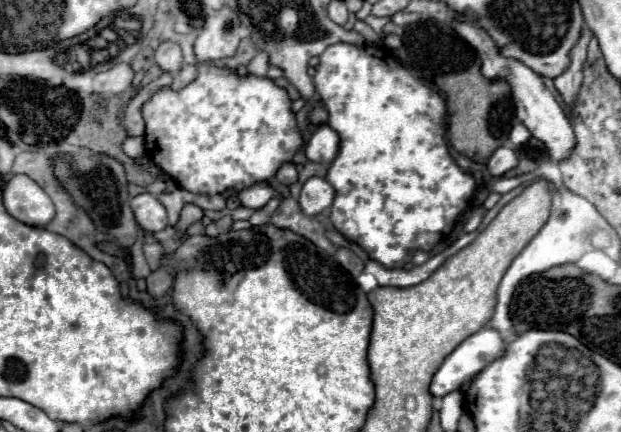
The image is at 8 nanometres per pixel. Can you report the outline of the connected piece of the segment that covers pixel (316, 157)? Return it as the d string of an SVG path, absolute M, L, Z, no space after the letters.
M328 124L318 126L316 132L310 136L304 152L306 158L312 162L332 162L338 152L338 134Z

